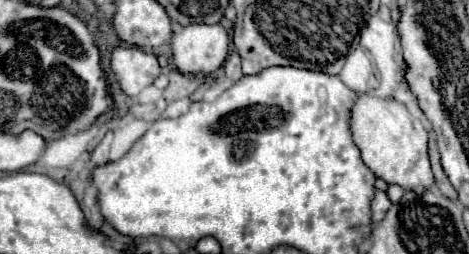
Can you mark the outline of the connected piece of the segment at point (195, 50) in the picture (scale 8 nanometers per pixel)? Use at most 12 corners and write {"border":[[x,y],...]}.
{"border":[[187,25],[171,37],[181,73],[213,73],[229,53],[217,25]]}

